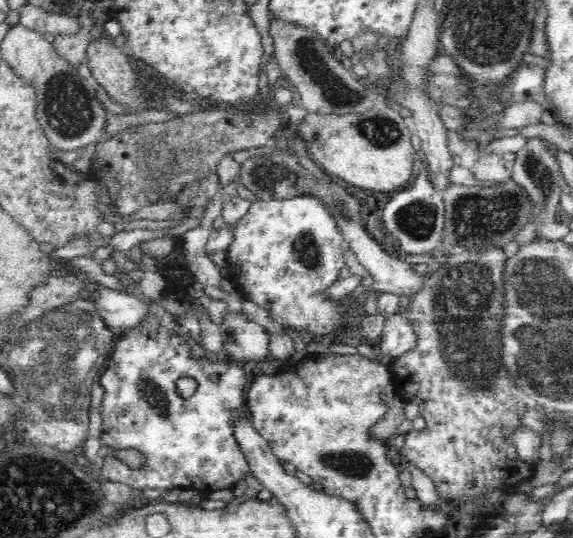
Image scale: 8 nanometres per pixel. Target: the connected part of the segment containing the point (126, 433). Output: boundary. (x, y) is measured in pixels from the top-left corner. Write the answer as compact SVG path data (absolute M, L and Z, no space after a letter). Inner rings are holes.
M132 328L125 331L125 336L120 338L116 345L114 346L114 352L110 359L110 364L107 364L106 370L102 373L100 378L100 385L104 388L104 398L100 406L102 410L102 415L104 418L104 427L102 427L102 434L100 436L100 441L102 445L113 448L114 450L127 450L134 449L139 451L146 458L145 464L141 468L131 469L122 462L120 458L115 458L108 455L103 462L103 467L101 468L98 476L102 480L108 480L112 482L124 482L130 485L134 489L159 489L168 492L175 487L197 489L200 493L206 494L210 491L229 489L234 490L234 487L240 480L244 480L250 475L250 470L248 463L246 461L245 455L241 451L241 446L237 442L236 437L236 427L237 423L241 419L248 419L251 421L253 415L248 411L244 400L244 388L246 388L246 374L242 364L232 364L226 362L213 362L206 356L201 357L191 357L190 349L184 340L176 335L172 328L158 328L158 329L140 329ZM182 378L190 378L196 382L196 392L188 398L183 398L176 393L177 382Z

